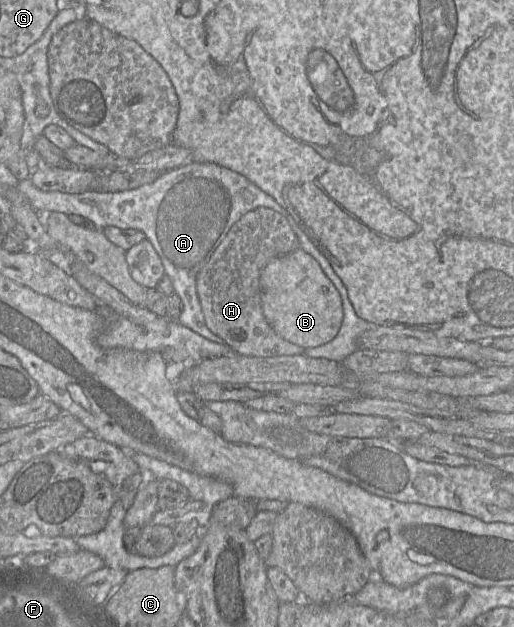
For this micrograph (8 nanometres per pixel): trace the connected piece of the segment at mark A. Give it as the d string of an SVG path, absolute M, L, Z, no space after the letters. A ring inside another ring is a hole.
M192 162L165 171L153 183L124 191L42 191L33 185L31 178L19 181L16 189L40 215L51 212L76 214L90 220L101 230L107 226L115 226L142 231L158 253L165 275L172 281L174 293L182 301L183 309L177 319L178 323L219 344L225 343L206 325L197 294L198 273L207 264L231 227L244 214L259 207L288 214L273 197L245 176L211 162Z

